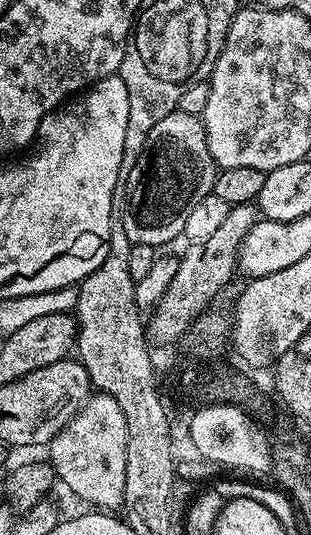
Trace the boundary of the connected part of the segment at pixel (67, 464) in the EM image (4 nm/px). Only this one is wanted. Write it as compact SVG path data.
M95 392L88 397L79 411L73 415L57 432L57 436L49 443L49 461L55 469L56 479L64 482L83 502L88 502L91 508L117 508L123 506L125 496L125 466L126 466L126 440L128 429L126 416L111 394Z

